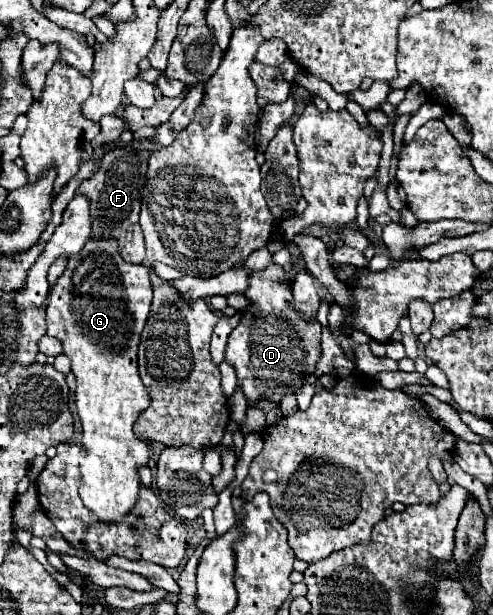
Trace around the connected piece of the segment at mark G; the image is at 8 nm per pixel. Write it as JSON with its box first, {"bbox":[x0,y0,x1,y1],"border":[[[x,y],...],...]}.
{"bbox":[46,239,152,521],"border":[[[90,239],[78,255],[68,259],[66,273],[56,281],[50,295],[50,305],[46,309],[46,335],[56,337],[64,345],[64,353],[72,361],[72,373],[76,375],[76,409],[84,427],[84,459],[80,463],[82,471],[82,485],[80,497],[84,505],[102,519],[120,521],[124,519],[138,499],[138,465],[148,463],[148,445],[140,441],[132,425],[138,415],[150,405],[148,389],[144,387],[138,375],[138,341],[142,327],[150,313],[152,303],[152,285],[150,285],[150,271],[146,265],[132,265],[126,263],[120,253],[116,241],[94,241]]]}

